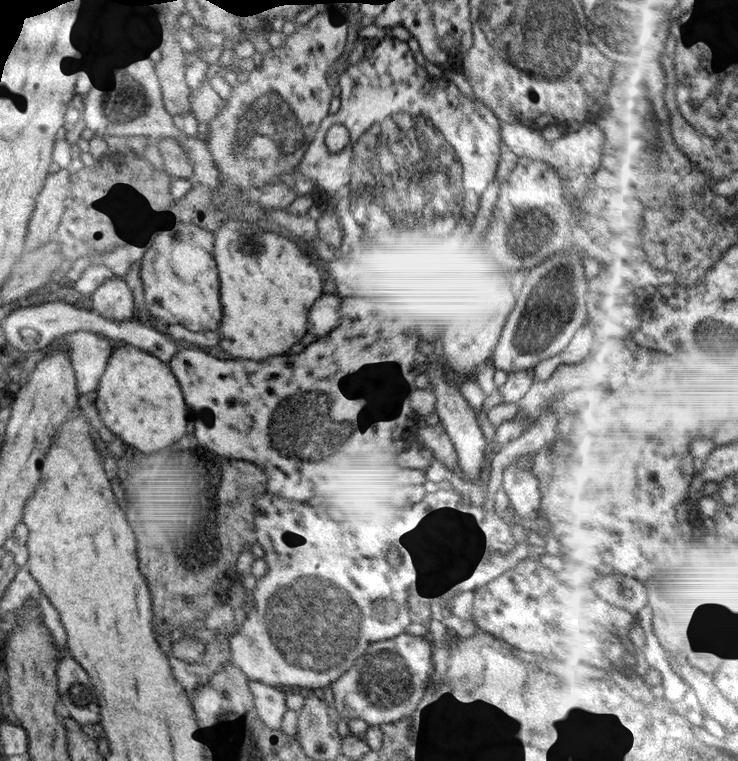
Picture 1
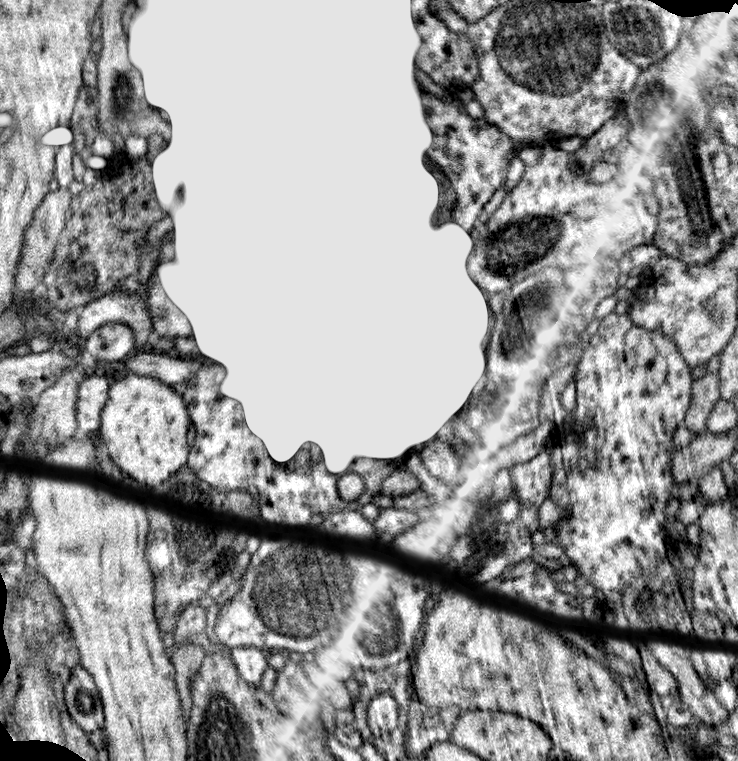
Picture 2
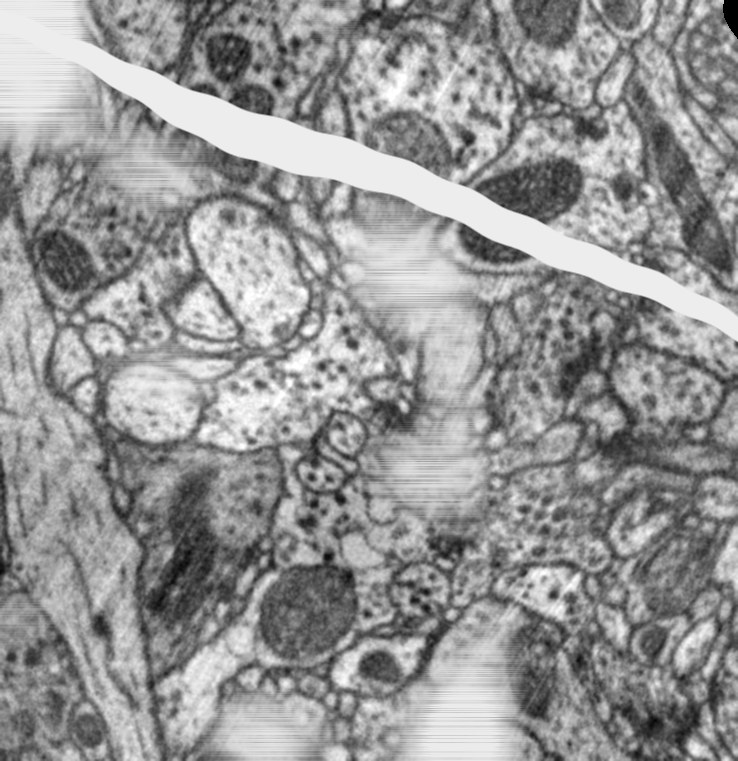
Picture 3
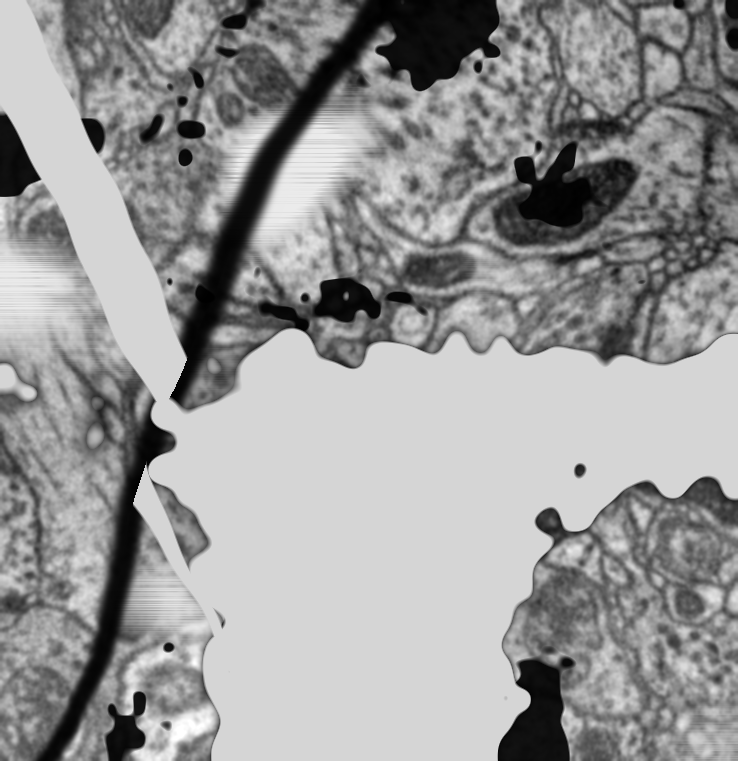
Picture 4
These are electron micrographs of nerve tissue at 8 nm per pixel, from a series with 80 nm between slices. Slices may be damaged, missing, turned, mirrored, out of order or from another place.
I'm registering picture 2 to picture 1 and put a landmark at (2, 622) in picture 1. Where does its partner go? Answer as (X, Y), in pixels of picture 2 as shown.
(9, 624)

